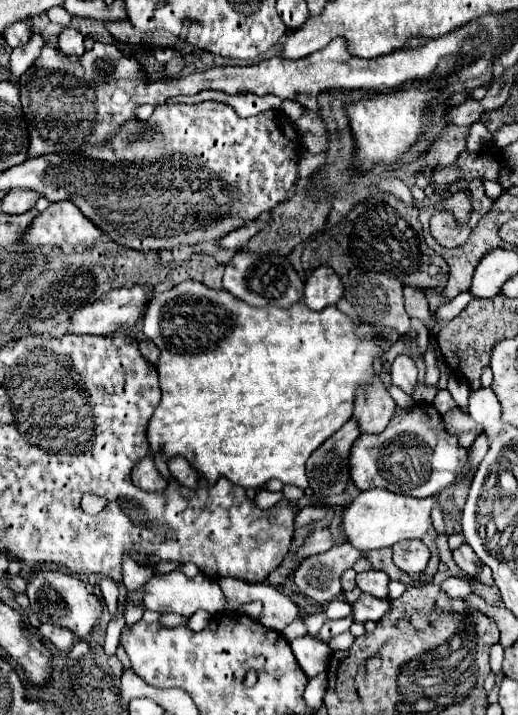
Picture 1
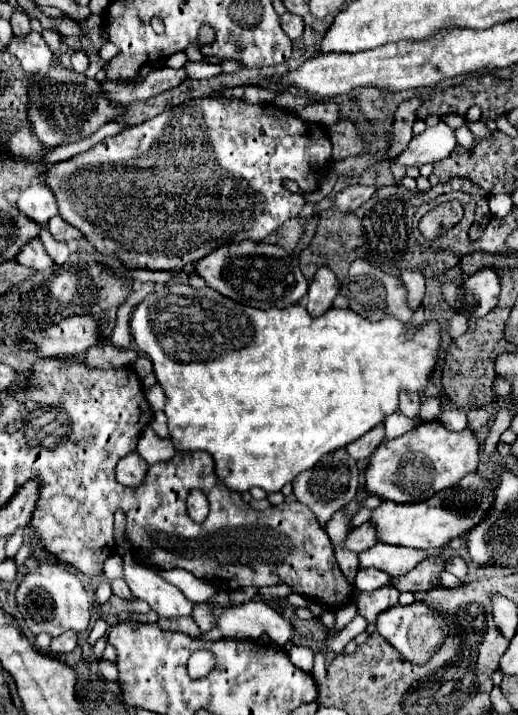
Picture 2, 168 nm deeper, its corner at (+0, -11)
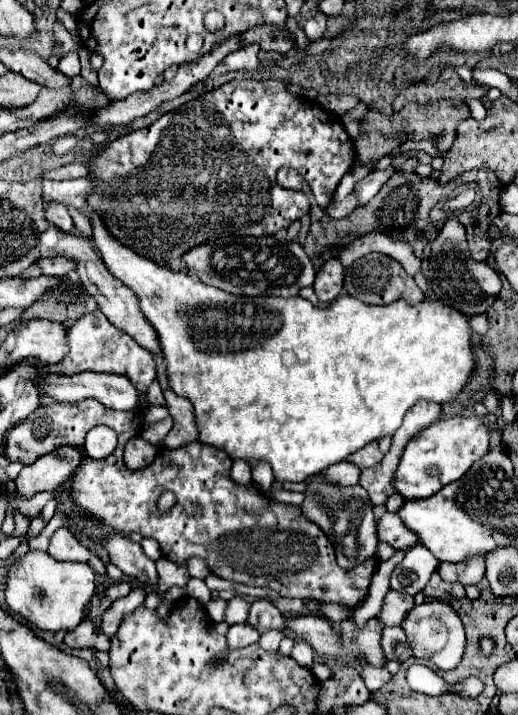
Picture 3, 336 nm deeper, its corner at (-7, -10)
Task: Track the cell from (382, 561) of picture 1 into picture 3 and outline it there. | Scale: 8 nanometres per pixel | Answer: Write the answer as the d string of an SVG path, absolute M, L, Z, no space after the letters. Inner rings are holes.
M435 571L435 575L431 575L427 587L423 589L423 595L427 599L439 599L439 601L445 601L449 595L453 597L463 597L465 595L465 589L461 583L447 583L439 577L439 573Z

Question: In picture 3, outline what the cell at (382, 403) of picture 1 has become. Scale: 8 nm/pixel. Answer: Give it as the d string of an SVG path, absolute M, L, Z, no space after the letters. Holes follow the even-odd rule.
M375 441L375 443L365 445L363 449L355 451L355 455L349 455L349 457L347 457L347 461L355 463L355 465L357 465L357 467L361 467L361 469L377 465L377 463L379 463L379 459L383 459L383 453L379 451L379 443L377 443L377 441Z

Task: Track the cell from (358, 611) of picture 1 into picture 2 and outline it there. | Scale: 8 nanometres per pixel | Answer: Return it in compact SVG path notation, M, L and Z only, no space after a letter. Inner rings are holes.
M414 602L410 606L394 606L382 612L376 620L376 630L412 664L426 664L434 652L440 650L442 642L448 636L448 624L440 612L432 610L424 602Z

